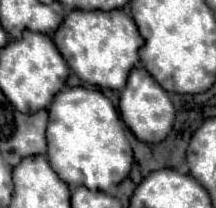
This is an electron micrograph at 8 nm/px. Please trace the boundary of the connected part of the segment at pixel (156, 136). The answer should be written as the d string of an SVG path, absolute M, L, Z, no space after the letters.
M135 67L129 73L129 81L125 89L121 91L121 101L119 101L119 111L125 121L125 125L133 131L133 135L143 141L143 143L161 143L169 131L173 129L175 121L175 107L169 99L169 93L147 73L143 67Z

